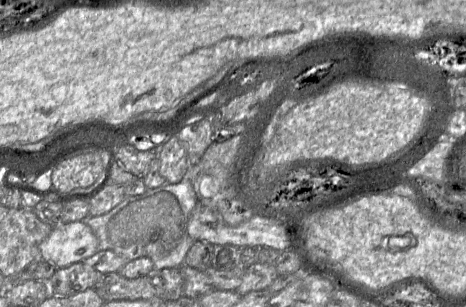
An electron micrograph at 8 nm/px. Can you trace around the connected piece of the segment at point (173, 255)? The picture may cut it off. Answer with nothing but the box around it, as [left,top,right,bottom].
[84,169,197,271]

